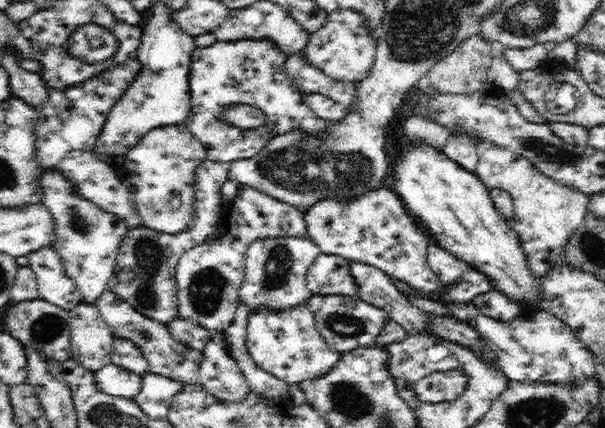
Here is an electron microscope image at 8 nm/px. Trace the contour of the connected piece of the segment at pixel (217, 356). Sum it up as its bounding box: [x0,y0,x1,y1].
[198,331,250,403]

